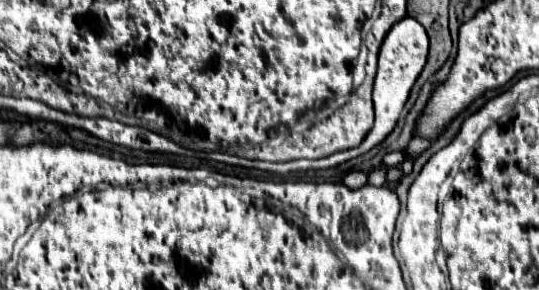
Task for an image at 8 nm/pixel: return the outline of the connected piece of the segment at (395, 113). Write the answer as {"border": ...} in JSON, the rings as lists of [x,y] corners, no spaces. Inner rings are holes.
{"border":[[[406,16],[398,24],[392,26],[392,30],[384,38],[384,44],[382,44],[380,54],[378,54],[378,72],[376,72],[376,80],[374,80],[374,110],[376,110],[376,120],[374,120],[372,130],[366,134],[366,138],[362,140],[362,144],[356,146],[356,148],[342,150],[342,152],[336,152],[332,156],[318,158],[318,160],[292,160],[292,162],[282,162],[282,164],[276,164],[276,162],[256,162],[256,160],[239,158],[238,156],[218,151],[197,153],[197,156],[206,160],[232,164],[234,166],[244,166],[244,168],[258,168],[258,170],[278,172],[278,174],[302,172],[302,170],[324,170],[324,168],[330,168],[330,166],[338,166],[338,164],[342,164],[346,160],[352,160],[356,156],[362,156],[370,148],[374,148],[376,144],[380,144],[394,130],[394,126],[396,126],[396,122],[400,118],[400,112],[402,112],[402,108],[404,108],[404,104],[406,104],[406,100],[410,96],[410,90],[412,90],[416,78],[420,76],[420,72],[424,70],[426,56],[428,56],[428,36],[426,36],[426,30],[424,30],[424,26],[420,22],[416,22],[414,18]]]}

